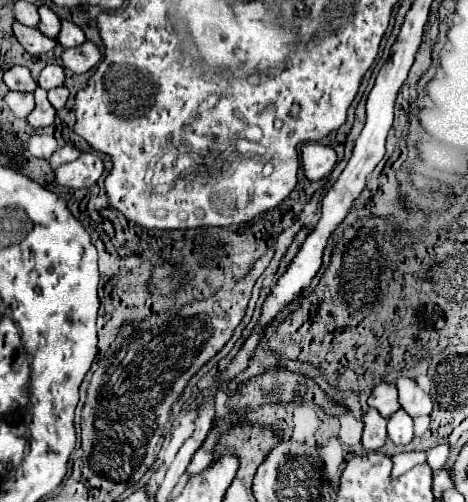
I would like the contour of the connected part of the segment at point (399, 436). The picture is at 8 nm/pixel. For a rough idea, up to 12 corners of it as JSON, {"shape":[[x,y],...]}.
{"shape":[[403,409],[387,421],[389,439],[407,445],[413,439],[413,421]]}

